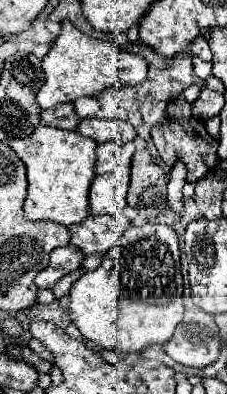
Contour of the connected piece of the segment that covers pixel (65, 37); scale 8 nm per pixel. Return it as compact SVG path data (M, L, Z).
M62 21L62 33L54 41L48 55L42 59L46 81L36 95L40 109L54 109L60 103L72 103L78 97L98 95L110 87L122 87L126 83L142 83L146 79L148 65L142 55L134 55L114 47L108 41L98 41L78 31L70 21Z

